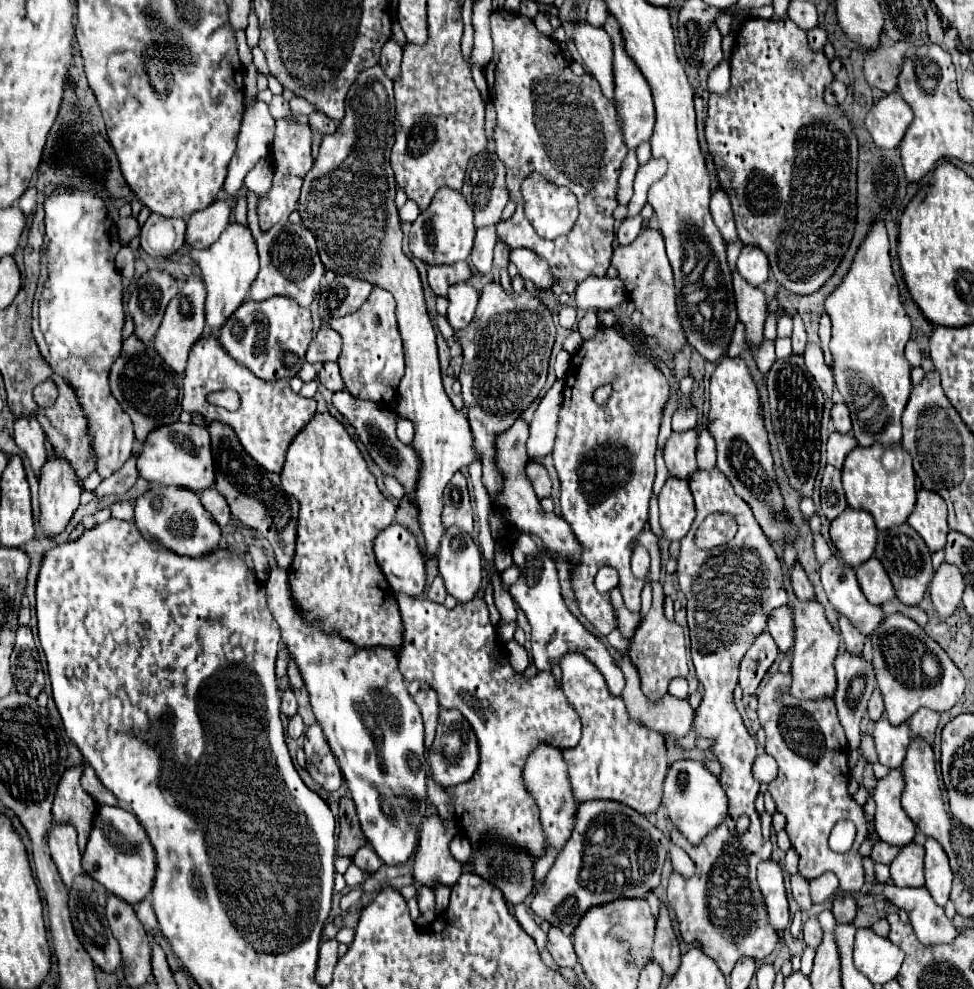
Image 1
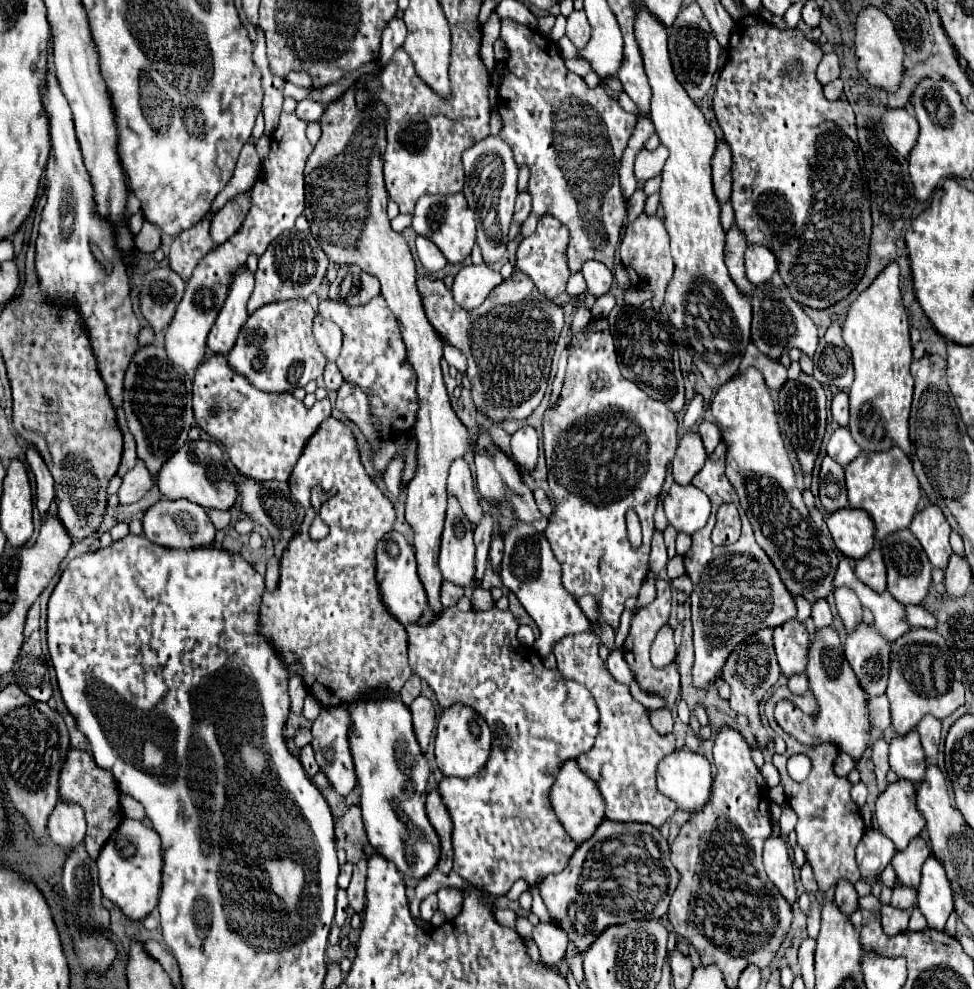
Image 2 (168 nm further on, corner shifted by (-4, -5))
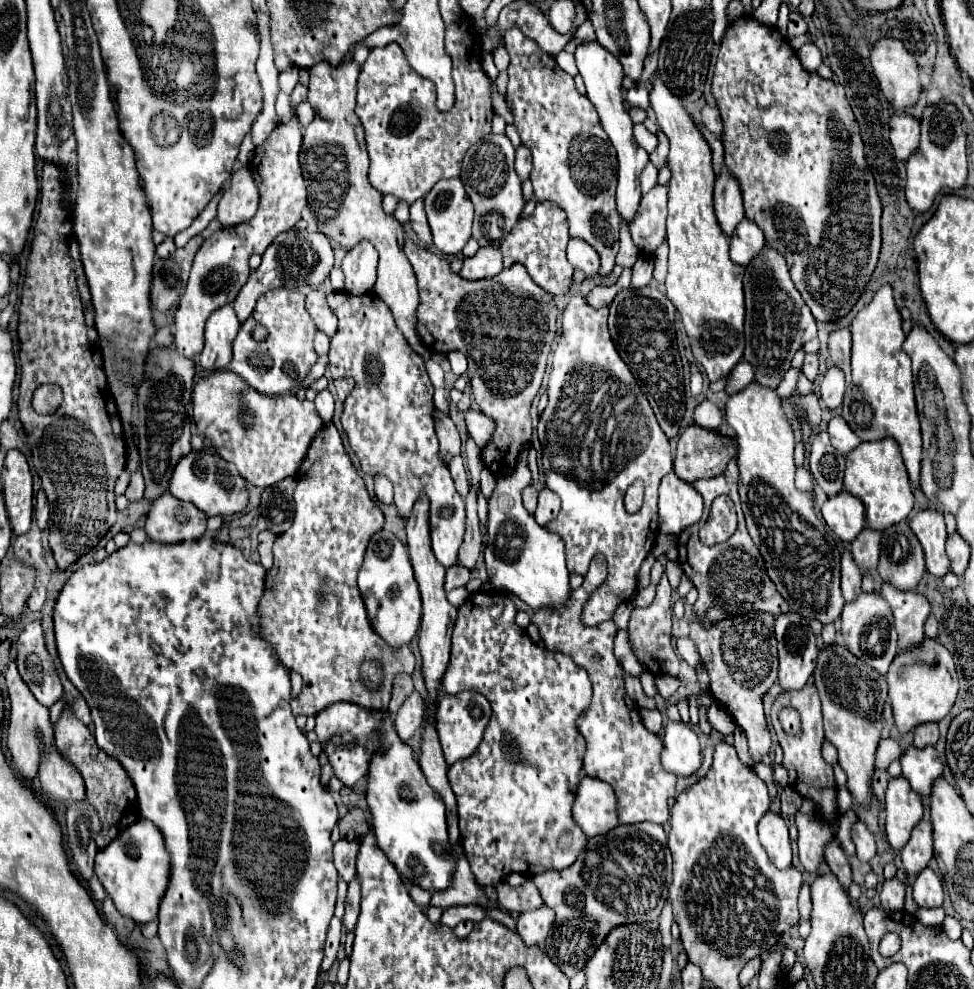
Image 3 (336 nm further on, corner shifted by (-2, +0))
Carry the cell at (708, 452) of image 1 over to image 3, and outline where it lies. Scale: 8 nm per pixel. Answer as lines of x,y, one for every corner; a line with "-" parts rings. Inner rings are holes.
703,399
695,409
695,423
707,429
717,429
723,419
723,411
709,399

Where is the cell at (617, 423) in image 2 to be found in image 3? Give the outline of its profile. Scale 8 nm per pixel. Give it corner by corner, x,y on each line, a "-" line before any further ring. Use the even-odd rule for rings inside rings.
573,295
569,305
565,307
563,311
563,319
561,319
561,337
559,337
559,343
557,343
557,349
553,351
553,365
551,365
551,373
549,373
549,381
547,381
547,393
549,393
549,403
545,407
545,411
541,413
539,417
539,425
537,425
537,431
539,431
539,441
541,441
541,447
543,447
543,471
545,471
545,483
551,491
555,491
559,497
561,497
561,511
559,515
547,525
547,529
559,533
565,541
565,557
567,557
567,569
569,573
587,573
589,569
589,561
595,553
603,553
607,557
607,565
609,565
609,575
607,579
603,581
603,585
589,597
589,603
585,603
583,607
583,613
581,613
581,623
583,625
599,625
601,621
609,621
617,609
619,603
623,601
629,601
635,591
637,591
637,573
639,573
639,567
643,563
643,559
651,553
651,547
653,547
653,537
657,533
657,489
659,489
659,481
663,475
667,475
671,469
673,469
673,459
671,459
671,447
669,447
669,439
665,437
665,433
661,433
661,427
657,425
657,419
653,417
653,409
647,401
647,397
641,393
633,373
629,371
629,367
625,365
625,361
619,357
617,349
615,349
615,343
611,339
611,333
607,329
607,315
609,315
609,309
603,307
603,309
593,309
583,295
-
635,479
643,479
645,483
645,503
643,507
635,513
635,515
629,515
625,509
623,509
623,495
625,495
625,489
635,481

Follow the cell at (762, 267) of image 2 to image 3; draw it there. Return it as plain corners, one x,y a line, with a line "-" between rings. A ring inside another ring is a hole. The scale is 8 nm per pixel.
745,217
733,231
729,245
731,245
729,249
731,261
737,265
747,265
765,245
765,237
763,237
763,231
757,227
757,223

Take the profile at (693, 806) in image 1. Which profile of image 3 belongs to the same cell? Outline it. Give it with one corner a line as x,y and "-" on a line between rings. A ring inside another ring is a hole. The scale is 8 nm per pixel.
667,719
663,723
661,741
663,741
661,763
665,765
665,769
683,777
689,777
699,769
701,747
697,733
689,725

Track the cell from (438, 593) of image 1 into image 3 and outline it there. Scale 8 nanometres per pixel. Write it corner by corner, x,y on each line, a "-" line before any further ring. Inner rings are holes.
451,565
447,569
447,577
445,577
445,589
451,591
455,587
461,587
461,585
467,585
467,581
471,579
471,571
463,565

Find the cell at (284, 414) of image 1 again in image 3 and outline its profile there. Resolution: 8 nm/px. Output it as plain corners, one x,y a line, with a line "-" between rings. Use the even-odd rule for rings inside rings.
233,371
205,375
193,391
193,421
197,433
211,441
215,455
233,463
241,477
255,487
271,487
293,477
307,449
323,427
311,401
299,401
295,395
261,395
251,389

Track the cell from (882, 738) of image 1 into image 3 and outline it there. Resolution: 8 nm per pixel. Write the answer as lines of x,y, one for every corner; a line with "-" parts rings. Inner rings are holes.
911,747
903,753
901,765
903,777
909,779
913,791
917,791
921,797
929,797
933,783
943,775
943,763
935,747

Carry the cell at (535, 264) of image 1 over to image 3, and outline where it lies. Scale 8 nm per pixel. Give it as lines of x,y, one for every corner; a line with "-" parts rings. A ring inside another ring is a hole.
539,201
535,211
529,217
523,217
517,221
517,225
511,229
511,233
501,243
503,255
513,257
515,261
523,263
529,271
531,279
543,287
551,295
565,295
573,283
573,265
565,257
565,247
569,241
567,233
567,217
561,211
561,207
553,201

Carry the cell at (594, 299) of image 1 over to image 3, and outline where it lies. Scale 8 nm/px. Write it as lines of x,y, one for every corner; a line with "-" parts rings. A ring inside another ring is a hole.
569,239
567,259
575,265
575,269
583,269
585,275
597,275
599,257
597,251
583,239

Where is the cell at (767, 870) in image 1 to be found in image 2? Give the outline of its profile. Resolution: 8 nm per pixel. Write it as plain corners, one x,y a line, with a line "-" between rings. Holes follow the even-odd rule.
771,836
765,842
763,850
763,866
769,876
769,880
777,886
777,890
783,894
783,898
789,904
795,904
795,882
793,882
793,868
787,854
787,844
781,836

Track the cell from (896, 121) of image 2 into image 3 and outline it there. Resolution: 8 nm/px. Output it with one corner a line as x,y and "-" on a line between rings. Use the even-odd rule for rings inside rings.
901,113
891,117
889,127
891,127
889,139
895,151
895,157
901,161
907,161
919,149
919,121

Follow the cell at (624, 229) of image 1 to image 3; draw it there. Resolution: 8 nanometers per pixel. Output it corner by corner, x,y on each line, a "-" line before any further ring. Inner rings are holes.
649,161
641,171
641,191
647,193
655,183
657,183
657,167

